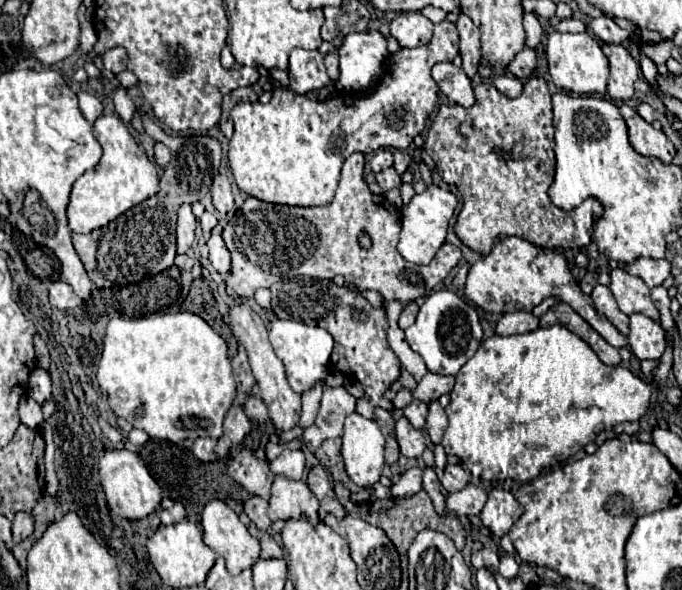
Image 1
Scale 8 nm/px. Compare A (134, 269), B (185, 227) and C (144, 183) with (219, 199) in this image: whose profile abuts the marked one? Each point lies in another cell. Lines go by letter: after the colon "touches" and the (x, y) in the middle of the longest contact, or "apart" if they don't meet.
A: touches (212, 181)
B: apart
C: apart

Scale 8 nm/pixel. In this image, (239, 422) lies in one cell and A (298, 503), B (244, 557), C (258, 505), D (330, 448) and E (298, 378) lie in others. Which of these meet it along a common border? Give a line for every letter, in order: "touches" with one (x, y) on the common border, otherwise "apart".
A: apart
B: apart
C: apart
D: apart
E: apart

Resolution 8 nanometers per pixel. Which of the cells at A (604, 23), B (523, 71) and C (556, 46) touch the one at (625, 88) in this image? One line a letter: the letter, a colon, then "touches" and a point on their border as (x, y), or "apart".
A: touches (611, 42)
B: apart
C: touches (608, 66)

